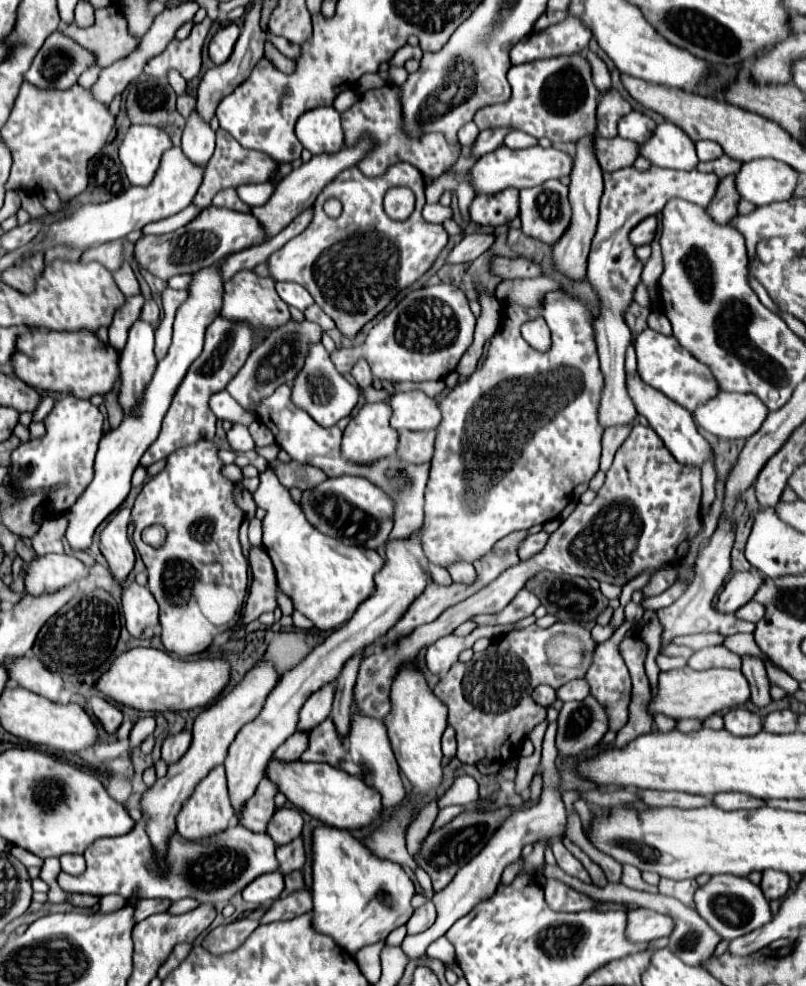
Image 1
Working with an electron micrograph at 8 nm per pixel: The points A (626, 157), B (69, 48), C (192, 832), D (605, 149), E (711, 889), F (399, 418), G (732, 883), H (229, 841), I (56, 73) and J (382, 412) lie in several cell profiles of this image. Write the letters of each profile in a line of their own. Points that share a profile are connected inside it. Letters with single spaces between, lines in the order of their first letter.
A D
B I
C
E G
F
H
J

